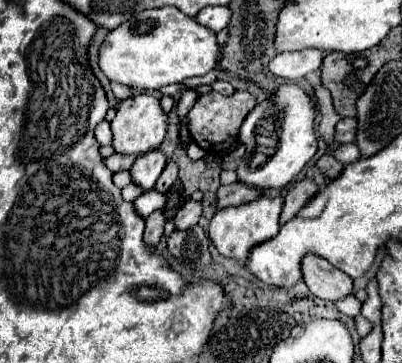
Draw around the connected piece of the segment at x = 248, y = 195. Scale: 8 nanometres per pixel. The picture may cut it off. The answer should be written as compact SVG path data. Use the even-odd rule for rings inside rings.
M232 183L232 185L222 185L218 189L216 205L218 205L218 211L220 211L220 209L226 209L226 207L238 207L242 203L250 203L258 197L260 197L260 193L254 193L252 189L246 189L246 185Z

